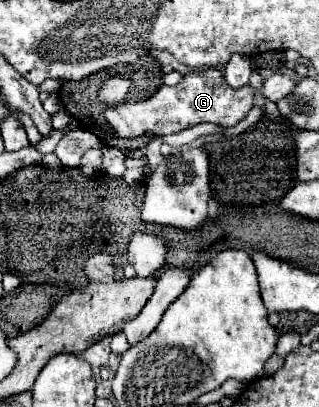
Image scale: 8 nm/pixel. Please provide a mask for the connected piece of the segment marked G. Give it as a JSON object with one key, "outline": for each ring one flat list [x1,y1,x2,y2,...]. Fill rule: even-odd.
{"outline":[[206,69,206,71,194,71,186,75,174,87,162,85,158,93,146,101,138,101,138,103,124,101,118,105,108,105,104,115,110,127,124,139,132,139,140,135,158,137,158,135,180,133,198,123,216,123,222,127,234,127,250,111,252,97,254,97,252,87,246,85,240,89,232,89,218,69]]}

